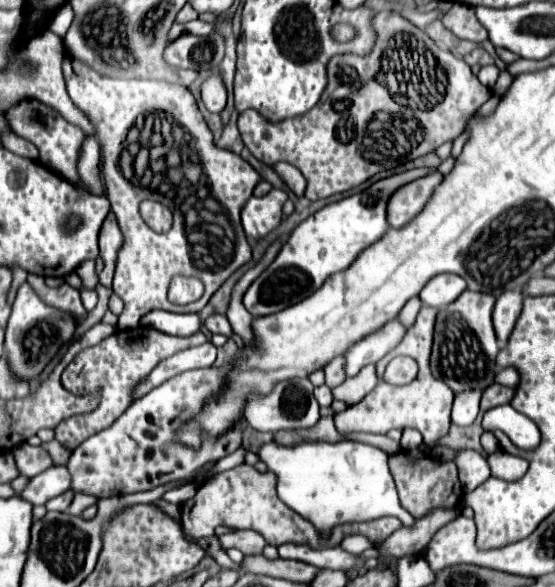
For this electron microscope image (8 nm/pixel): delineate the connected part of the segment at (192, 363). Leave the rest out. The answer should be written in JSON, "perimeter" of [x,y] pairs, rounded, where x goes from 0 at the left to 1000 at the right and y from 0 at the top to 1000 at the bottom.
{"perimeter":[[[371,583],[353,593],[339,593],[332,600],[321,600],[317,606],[306,606],[303,613],[292,613],[245,661],[241,661],[241,681],[263,675],[274,661],[288,658],[295,647],[314,644],[317,637],[328,637],[335,630],[350,627],[375,627],[389,613],[389,589]]]}

